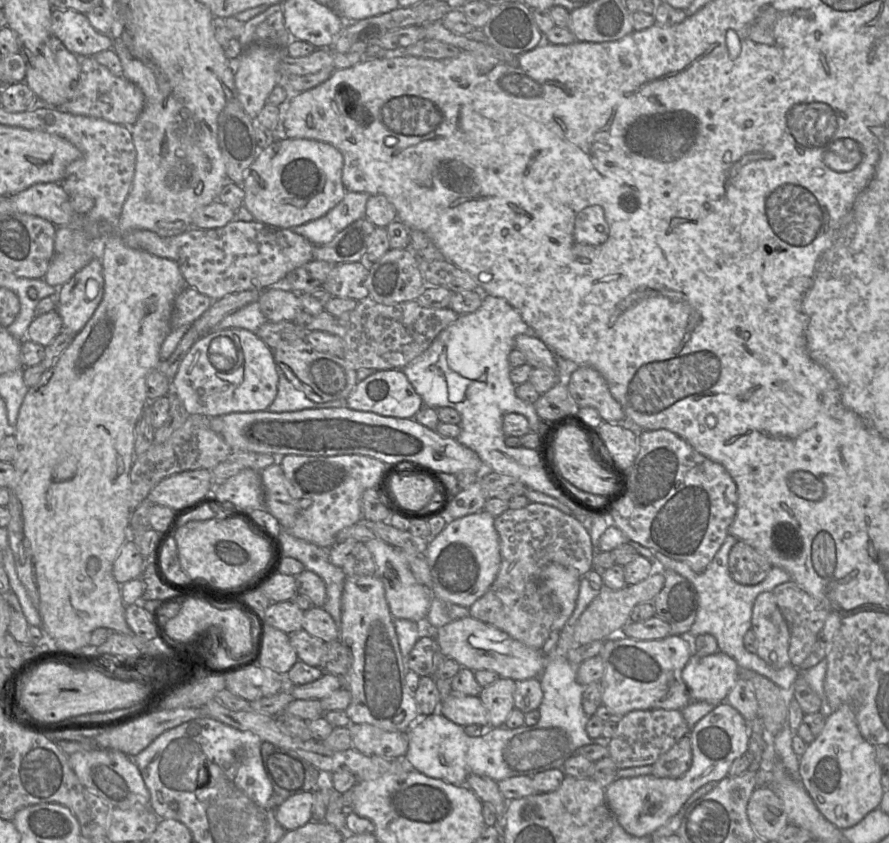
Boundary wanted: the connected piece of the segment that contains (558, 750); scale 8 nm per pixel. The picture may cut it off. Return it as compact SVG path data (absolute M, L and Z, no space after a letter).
M567 623L561 631L556 647L546 656L539 681L543 699L538 708L539 721L533 726L515 729L502 726L492 728L480 737L470 737L464 727L452 722L440 712L421 717L407 731L408 750L403 758L407 766L428 777L441 779L453 785L465 785L470 774L486 776L499 782L515 776L528 776L550 769L562 769L567 759L586 745L606 745L602 737L592 739L586 732L589 720L582 707L583 685L576 679L577 667L569 662L567 653L576 646L573 627Z

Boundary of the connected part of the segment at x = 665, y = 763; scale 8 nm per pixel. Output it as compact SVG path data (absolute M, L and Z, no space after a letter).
M689 735L682 737L653 765L652 775L676 779L683 776L692 765L692 747Z

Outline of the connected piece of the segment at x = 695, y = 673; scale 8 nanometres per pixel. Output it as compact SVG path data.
M718 651L708 656L692 655L682 670L682 679L686 684L691 701L704 701L717 706L725 702L727 695L739 679L740 667L729 655Z

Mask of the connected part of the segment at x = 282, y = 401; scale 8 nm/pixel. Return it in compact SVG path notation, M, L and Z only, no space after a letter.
M279 367L278 376L278 392L274 401L267 409L270 412L290 412L306 408L335 408L346 406L345 400L316 403L310 400L302 391L296 389Z

